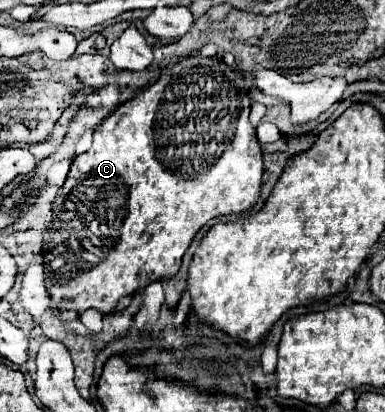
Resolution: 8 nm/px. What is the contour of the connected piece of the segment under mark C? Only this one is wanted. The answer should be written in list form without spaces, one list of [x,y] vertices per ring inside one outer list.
[[[194,54],[194,56],[186,56],[180,62],[174,64],[174,68],[170,72],[162,72],[160,78],[142,88],[132,100],[120,104],[116,108],[114,114],[110,114],[108,118],[102,120],[102,124],[98,124],[98,128],[94,130],[94,140],[88,152],[78,154],[72,162],[72,168],[68,172],[68,178],[62,186],[62,194],[58,198],[58,202],[62,202],[56,210],[56,216],[104,216],[104,222],[108,224],[110,232],[106,238],[98,238],[98,246],[92,244],[90,238],[86,238],[80,232],[60,232],[60,238],[44,238],[44,264],[46,264],[46,286],[48,292],[52,296],[52,306],[60,312],[64,310],[72,310],[76,314],[88,310],[88,308],[96,308],[102,314],[110,314],[116,310],[116,304],[122,296],[126,294],[134,294],[140,288],[146,288],[150,282],[162,280],[162,278],[170,278],[180,270],[180,262],[184,252],[188,250],[192,238],[196,236],[196,232],[210,220],[222,214],[232,214],[232,212],[244,212],[250,210],[258,196],[260,196],[260,184],[262,184],[262,172],[264,172],[264,160],[262,160],[262,146],[256,138],[256,130],[252,126],[252,122],[248,120],[250,114],[250,92],[242,92],[234,86],[234,82],[240,78],[240,74],[236,72],[236,66],[224,64],[220,62],[216,56],[202,56],[202,54]]]

